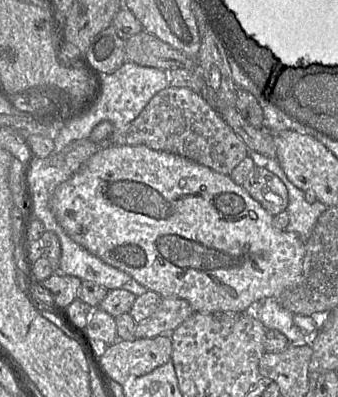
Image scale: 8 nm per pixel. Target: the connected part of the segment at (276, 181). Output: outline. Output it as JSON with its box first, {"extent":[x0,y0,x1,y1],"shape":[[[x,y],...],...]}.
{"extent":[241,166,287,216],"shape":[[[254,166],[241,186],[272,216],[287,209],[287,189],[282,181],[268,170]]]}

